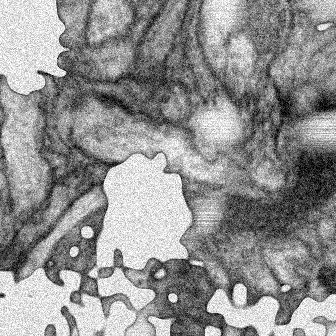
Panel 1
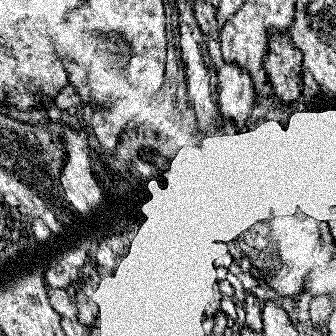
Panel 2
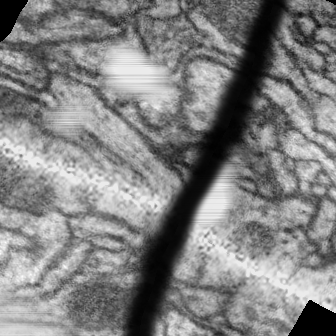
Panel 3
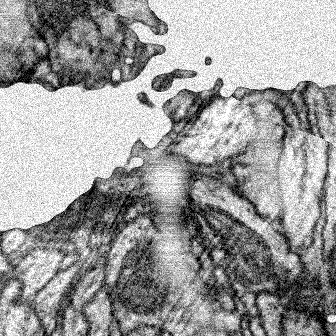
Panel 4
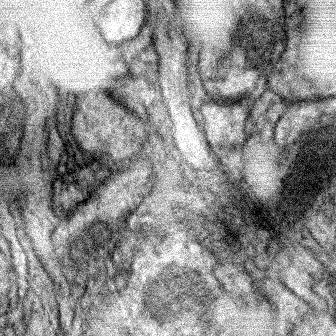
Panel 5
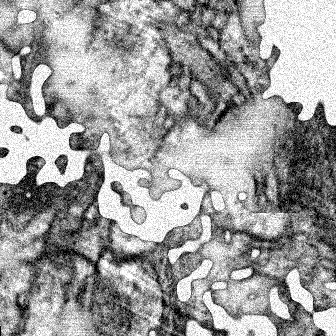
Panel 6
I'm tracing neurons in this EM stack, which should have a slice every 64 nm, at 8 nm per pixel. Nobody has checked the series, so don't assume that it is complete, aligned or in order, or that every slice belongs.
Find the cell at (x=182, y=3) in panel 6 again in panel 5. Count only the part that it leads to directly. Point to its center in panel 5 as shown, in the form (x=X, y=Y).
(x=86, y=304)

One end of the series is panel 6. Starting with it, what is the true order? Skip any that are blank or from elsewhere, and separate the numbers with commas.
6, 3, 5, 4, 1, 2

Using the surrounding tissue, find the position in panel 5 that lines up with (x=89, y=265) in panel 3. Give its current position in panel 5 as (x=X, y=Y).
(x=298, y=123)

